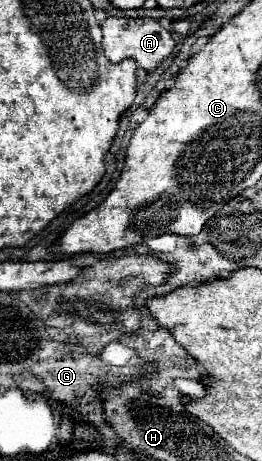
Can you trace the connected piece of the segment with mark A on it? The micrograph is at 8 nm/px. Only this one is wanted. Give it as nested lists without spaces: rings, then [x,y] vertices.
[[[106,18],[102,24],[102,44],[104,44],[104,54],[110,62],[118,64],[126,58],[132,58],[138,62],[140,68],[144,68],[146,72],[152,72],[154,68],[158,68],[168,56],[172,56],[176,42],[172,38],[172,34],[158,22],[152,18]]]

